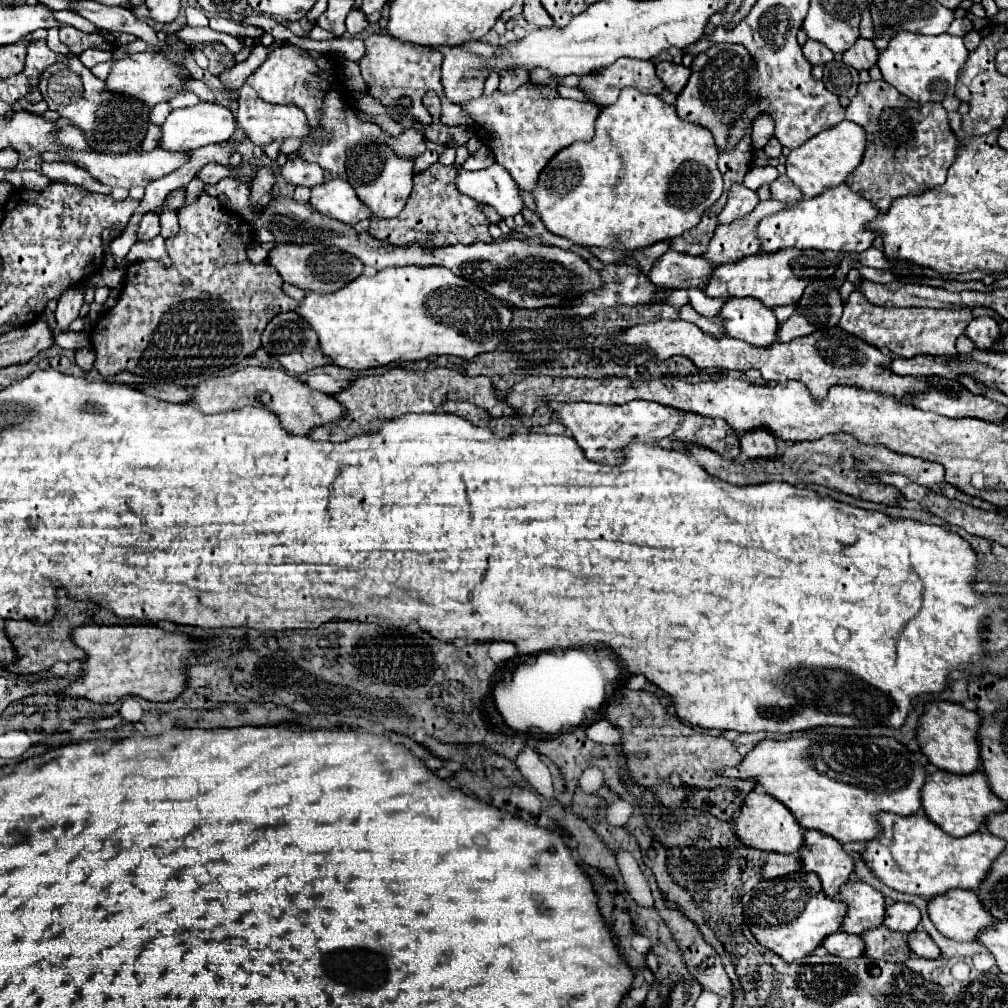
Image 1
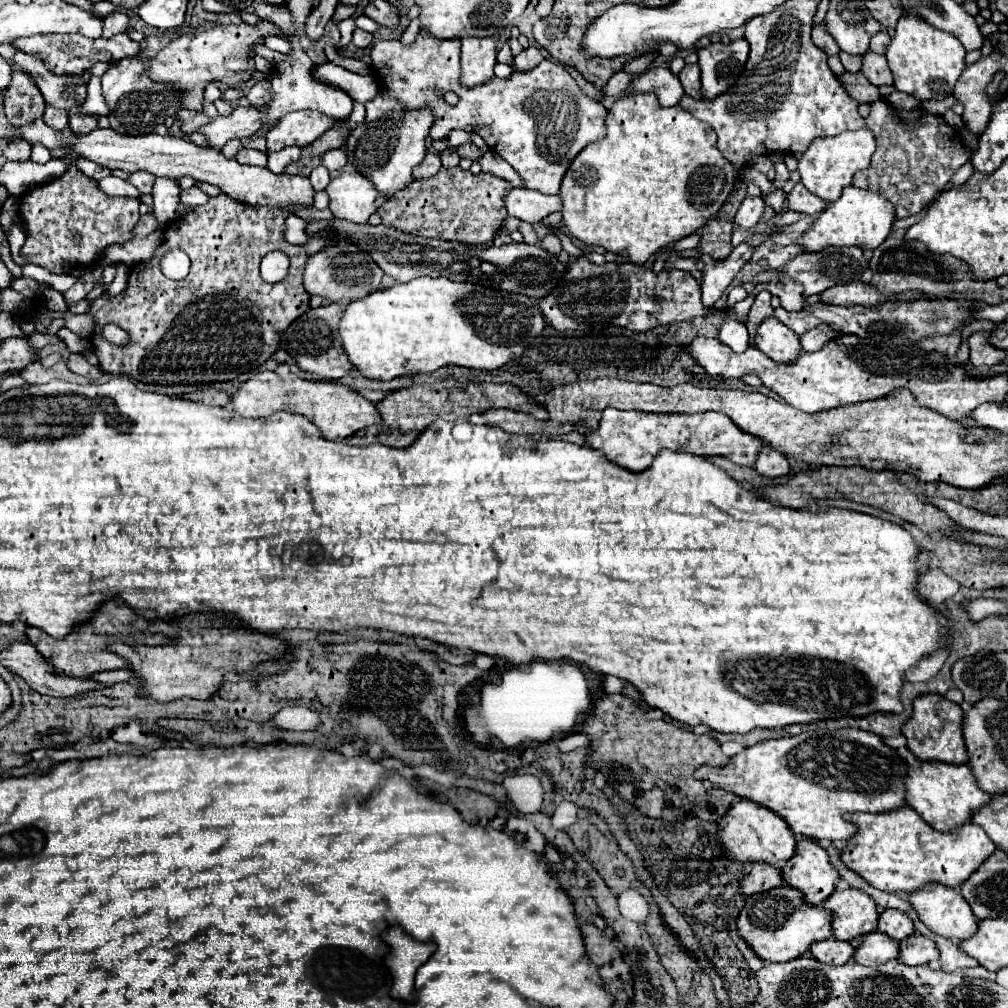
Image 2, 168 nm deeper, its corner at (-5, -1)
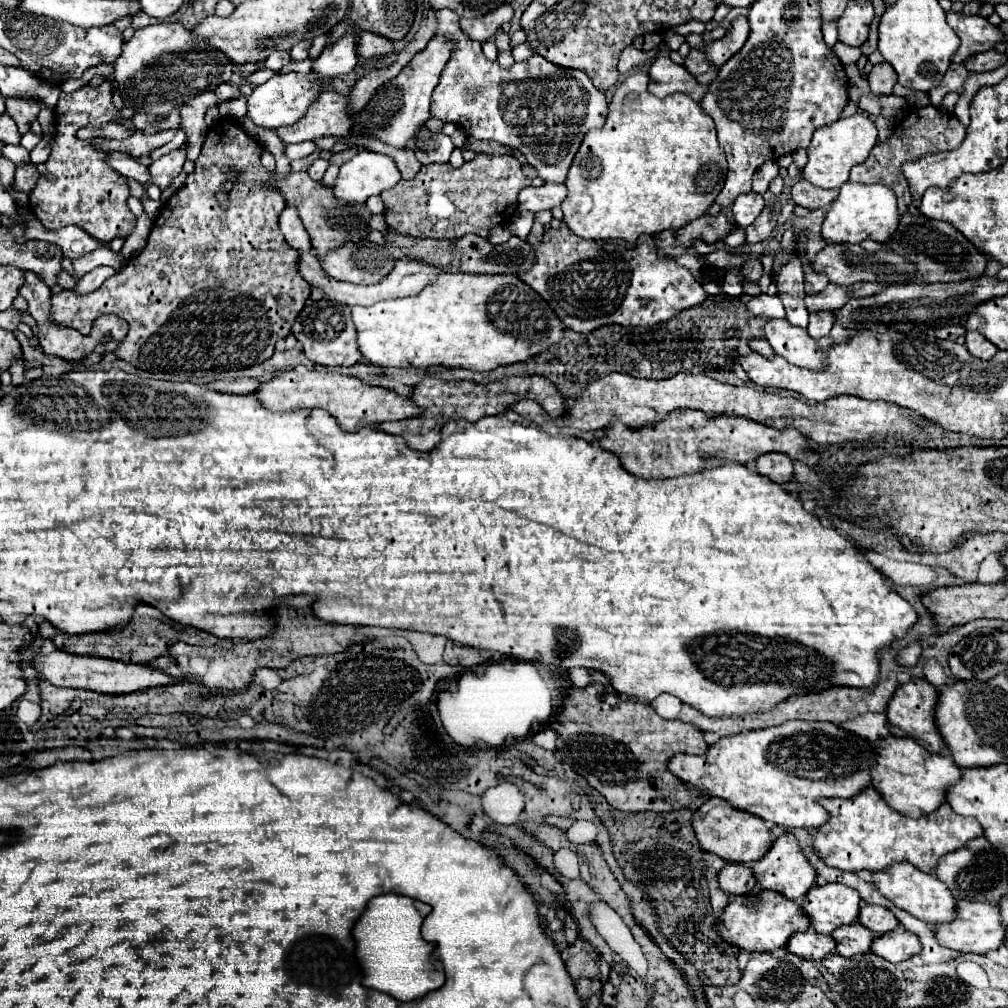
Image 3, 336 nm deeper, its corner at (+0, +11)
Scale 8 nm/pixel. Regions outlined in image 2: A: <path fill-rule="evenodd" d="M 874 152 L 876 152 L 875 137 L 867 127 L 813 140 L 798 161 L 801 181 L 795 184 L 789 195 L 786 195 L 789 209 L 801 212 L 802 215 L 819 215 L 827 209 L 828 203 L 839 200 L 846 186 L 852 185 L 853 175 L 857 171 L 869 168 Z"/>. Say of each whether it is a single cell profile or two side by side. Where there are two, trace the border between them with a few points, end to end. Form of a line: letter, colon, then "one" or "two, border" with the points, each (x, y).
A: two, border (800, 182), (812, 193), (828, 202)

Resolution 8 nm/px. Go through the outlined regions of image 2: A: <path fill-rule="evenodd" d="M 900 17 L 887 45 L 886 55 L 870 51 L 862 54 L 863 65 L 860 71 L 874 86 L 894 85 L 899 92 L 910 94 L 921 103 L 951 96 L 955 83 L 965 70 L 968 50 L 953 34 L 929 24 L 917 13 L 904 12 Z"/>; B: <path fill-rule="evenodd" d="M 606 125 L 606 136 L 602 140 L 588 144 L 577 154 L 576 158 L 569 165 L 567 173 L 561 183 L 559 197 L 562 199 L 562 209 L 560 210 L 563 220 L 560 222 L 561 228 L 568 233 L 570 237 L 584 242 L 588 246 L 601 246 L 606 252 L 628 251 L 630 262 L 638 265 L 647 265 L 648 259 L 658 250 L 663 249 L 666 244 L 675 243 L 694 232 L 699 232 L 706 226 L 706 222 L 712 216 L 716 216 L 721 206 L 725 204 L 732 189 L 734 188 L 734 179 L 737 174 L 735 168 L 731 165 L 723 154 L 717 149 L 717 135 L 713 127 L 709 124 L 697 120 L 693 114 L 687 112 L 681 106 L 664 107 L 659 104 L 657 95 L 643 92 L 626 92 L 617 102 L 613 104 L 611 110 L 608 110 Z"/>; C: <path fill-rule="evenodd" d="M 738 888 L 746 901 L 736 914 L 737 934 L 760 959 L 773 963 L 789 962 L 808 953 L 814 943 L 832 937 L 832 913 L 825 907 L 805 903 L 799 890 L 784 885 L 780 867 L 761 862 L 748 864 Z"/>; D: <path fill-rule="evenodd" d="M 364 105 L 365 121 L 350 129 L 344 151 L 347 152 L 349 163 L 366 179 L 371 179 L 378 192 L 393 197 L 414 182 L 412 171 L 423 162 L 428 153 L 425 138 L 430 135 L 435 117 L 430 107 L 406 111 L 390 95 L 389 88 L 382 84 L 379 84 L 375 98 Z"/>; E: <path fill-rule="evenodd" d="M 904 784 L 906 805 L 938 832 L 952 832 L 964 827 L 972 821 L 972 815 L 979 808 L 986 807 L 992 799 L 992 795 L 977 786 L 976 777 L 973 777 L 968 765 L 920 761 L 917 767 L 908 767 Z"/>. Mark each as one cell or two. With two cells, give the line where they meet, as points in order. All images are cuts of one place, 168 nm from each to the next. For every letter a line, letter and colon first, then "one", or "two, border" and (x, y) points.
A: two, border (886, 55), (885, 59), (894, 84)
B: one
C: two, border (783, 885), (753, 893), (746, 897)
D: one
E: one

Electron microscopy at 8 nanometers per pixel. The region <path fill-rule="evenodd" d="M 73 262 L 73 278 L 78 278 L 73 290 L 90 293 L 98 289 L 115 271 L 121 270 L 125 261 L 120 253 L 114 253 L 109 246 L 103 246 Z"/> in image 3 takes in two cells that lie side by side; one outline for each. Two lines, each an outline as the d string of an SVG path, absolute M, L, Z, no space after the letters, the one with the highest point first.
M103 246L96 248L95 251L89 252L77 260L73 260L73 262L73 278L79 279L99 266L110 266L114 268L114 271L119 271L125 261L120 253L114 253L109 246Z
M99 266L98 268L95 268L95 270L92 270L92 272L88 272L88 275L79 278L73 290L79 293L93 292L94 289L98 289L99 286L114 273L114 268L111 268L110 266Z

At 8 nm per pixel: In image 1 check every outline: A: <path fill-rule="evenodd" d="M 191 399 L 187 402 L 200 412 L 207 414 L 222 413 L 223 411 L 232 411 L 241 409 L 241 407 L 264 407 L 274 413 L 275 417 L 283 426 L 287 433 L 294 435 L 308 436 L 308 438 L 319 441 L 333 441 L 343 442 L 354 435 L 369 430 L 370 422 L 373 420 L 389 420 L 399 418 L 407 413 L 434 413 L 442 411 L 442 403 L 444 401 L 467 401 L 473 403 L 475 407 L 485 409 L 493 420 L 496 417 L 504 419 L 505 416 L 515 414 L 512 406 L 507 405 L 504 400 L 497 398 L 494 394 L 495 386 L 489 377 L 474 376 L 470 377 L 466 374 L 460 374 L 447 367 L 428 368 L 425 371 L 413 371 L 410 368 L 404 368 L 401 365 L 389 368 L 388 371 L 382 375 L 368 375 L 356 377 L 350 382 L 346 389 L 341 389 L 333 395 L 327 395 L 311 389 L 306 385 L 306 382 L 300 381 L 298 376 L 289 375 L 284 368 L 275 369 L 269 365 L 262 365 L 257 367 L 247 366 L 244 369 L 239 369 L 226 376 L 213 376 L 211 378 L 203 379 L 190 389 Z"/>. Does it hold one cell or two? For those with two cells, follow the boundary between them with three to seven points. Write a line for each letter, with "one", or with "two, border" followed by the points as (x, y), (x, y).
A: two, border (333, 395), (333, 398), (343, 408), (343, 414), (334, 421), (312, 428), (307, 435)

